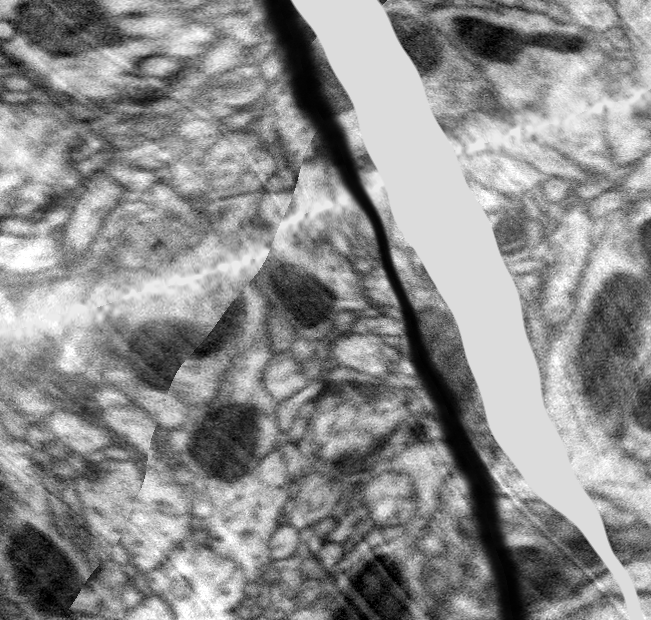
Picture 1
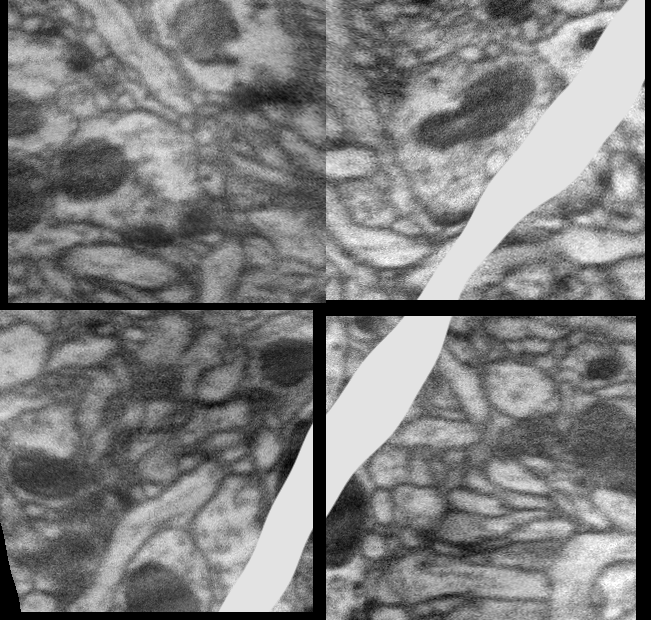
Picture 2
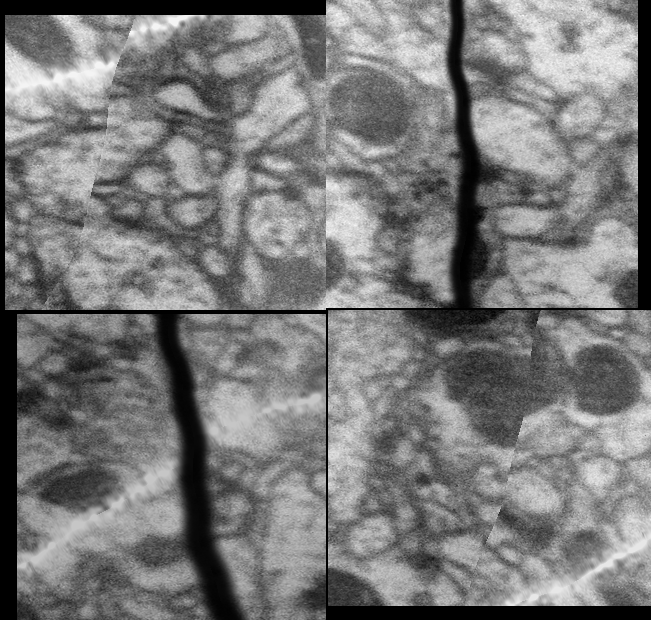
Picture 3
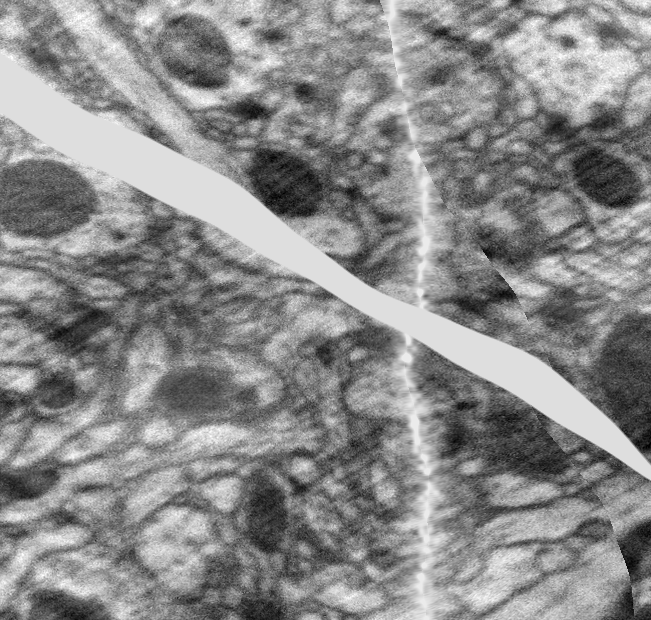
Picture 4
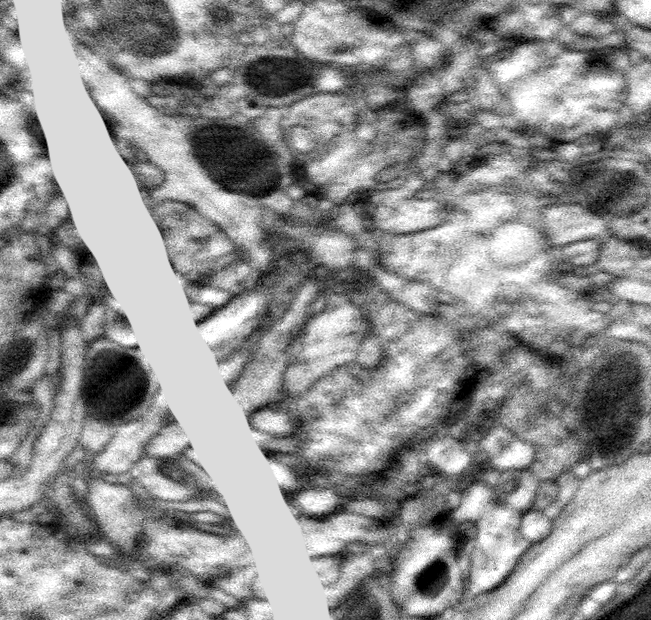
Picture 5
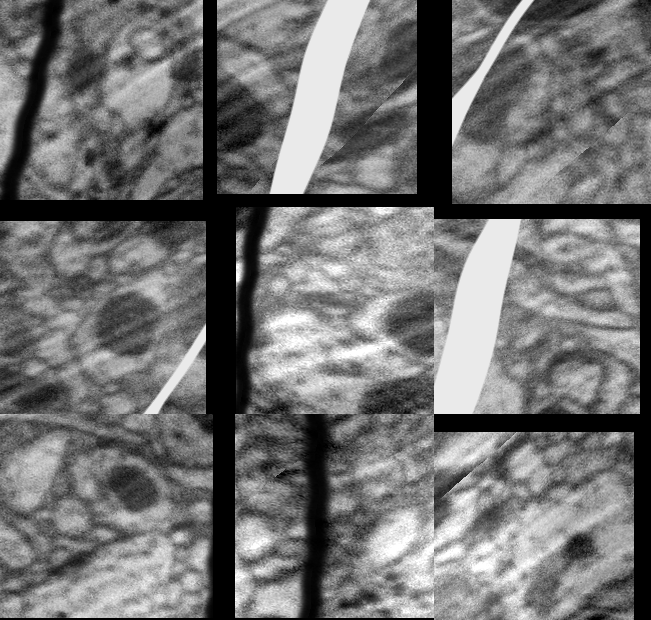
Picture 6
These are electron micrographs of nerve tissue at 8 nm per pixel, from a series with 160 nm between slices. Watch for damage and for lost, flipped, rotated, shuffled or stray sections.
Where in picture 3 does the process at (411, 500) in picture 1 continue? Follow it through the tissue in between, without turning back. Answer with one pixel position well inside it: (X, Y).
(189, 211)

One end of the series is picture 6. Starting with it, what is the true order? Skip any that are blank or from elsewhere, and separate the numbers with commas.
6, 3, 1, 2, 4, 5

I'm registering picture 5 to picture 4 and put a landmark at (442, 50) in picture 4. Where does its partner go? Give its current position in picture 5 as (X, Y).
(400, 89)

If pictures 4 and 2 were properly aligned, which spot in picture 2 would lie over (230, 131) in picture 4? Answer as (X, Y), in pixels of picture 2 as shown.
(239, 117)

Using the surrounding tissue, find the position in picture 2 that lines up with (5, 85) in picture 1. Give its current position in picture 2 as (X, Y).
(165, 97)

